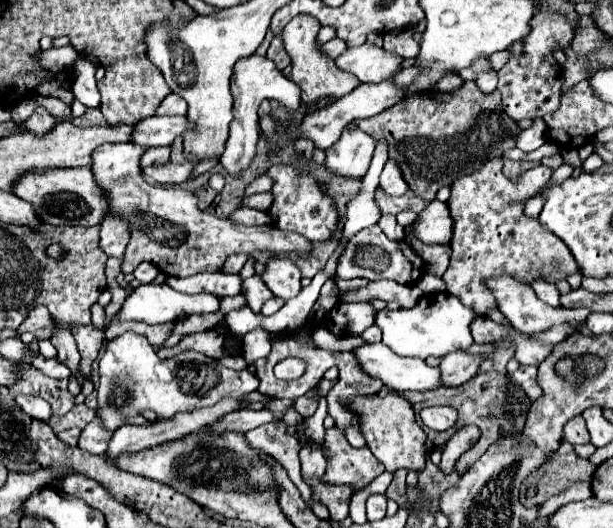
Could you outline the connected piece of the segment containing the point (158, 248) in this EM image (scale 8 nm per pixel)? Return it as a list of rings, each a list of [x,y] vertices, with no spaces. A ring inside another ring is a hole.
[[[106,143],[106,145],[98,147],[92,155],[94,177],[98,179],[98,185],[108,193],[110,209],[130,221],[132,239],[122,257],[122,273],[132,273],[138,267],[138,263],[148,261],[148,263],[156,265],[164,275],[190,277],[190,275],[204,273],[204,271],[210,271],[210,273],[220,271],[226,257],[234,255],[234,253],[246,253],[246,255],[252,251],[270,251],[270,253],[278,253],[278,255],[290,255],[290,253],[310,255],[312,253],[310,241],[304,239],[302,235],[296,235],[292,231],[282,231],[276,227],[246,227],[246,225],[234,223],[230,219],[220,219],[216,215],[200,211],[198,197],[192,191],[158,189],[154,185],[148,185],[141,175],[140,167],[140,158],[146,149],[148,147],[138,147],[136,143]]]

